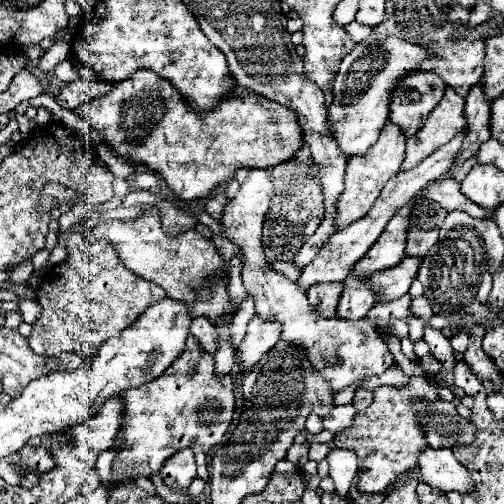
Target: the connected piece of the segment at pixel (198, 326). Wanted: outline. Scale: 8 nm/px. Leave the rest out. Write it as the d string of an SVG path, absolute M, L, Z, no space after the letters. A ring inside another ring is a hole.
M205 316L195 318L191 322L191 334L199 340L203 348L207 348L209 354L217 352L217 332L215 332L215 326Z

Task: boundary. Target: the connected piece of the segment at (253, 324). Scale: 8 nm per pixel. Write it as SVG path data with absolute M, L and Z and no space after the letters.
M253 316L251 322L247 324L247 336L235 348L235 356L239 358L241 372L251 370L261 360L261 356L279 342L279 336L281 336L279 324Z

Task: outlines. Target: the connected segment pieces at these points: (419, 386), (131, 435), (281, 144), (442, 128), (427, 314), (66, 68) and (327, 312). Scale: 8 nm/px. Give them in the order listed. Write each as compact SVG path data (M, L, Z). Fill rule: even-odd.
M409 378L409 384L403 388L381 386L373 390L373 402L367 410L359 412L355 418L355 426L339 432L335 436L335 448L351 450L359 460L359 480L357 490L379 494L395 482L401 474L415 470L417 454L427 446L425 434L417 422L417 406L437 402L437 382L433 378ZM413 398L421 398L421 404L415 404Z
M187 336L187 348L183 356L179 356L179 360L175 360L175 364L171 364L163 376L155 378L151 384L143 384L143 388L129 388L123 392L123 424L113 444L117 456L111 468L111 486L117 486L125 478L151 478L163 468L169 456L183 448L191 448L197 454L209 452L223 442L235 412L233 380L229 376L229 388L217 388L213 376L213 356L203 354L203 350L191 350L189 342L197 340ZM179 384L191 384L191 388Z
M151 70L135 72L135 76L115 84L109 94L91 100L89 104L77 108L77 112L99 130L115 156L133 158L141 164L147 164L147 168L159 174L181 200L209 196L217 186L233 178L239 168L273 168L281 162L287 162L303 146L303 130L293 110L235 84L227 98L219 100L213 110L201 116L189 106L187 100L183 100L173 84L167 84L163 76Z
M447 86L443 100L427 116L421 132L407 140L407 152L401 164L401 172L415 168L439 146L447 144L453 136L463 132L463 128L467 126L467 120L463 120L463 104L465 98L461 98L451 86Z
M419 296L419 298L411 298L411 304L409 304L409 310L413 316L417 318L425 318L425 320L431 320L435 314L431 312L431 306L427 302L425 296Z
M71 60L59 62L59 64L55 66L55 76L57 76L61 82L73 82L73 80L79 78L79 74L77 74L77 70L75 70L75 66L73 66Z
M313 284L307 290L307 298L315 312L319 312L323 318L333 318L337 314L337 304L343 292L343 284Z

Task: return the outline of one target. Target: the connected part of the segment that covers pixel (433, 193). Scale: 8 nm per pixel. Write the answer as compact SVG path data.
M443 180L443 182L431 182L431 186L425 190L425 196L435 200L437 204L441 204L447 212L451 210L463 210L473 218L489 218L485 208L479 208L477 204L471 204L471 200L467 200L461 190L459 190L459 182L455 180Z

